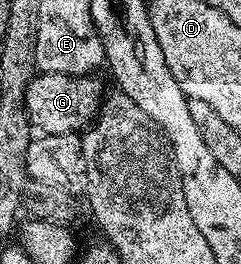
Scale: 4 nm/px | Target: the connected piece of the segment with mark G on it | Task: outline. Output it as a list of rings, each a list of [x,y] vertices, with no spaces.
[[[45,72],[31,80],[25,96],[27,116],[40,133],[52,136],[66,132],[82,133],[91,127],[105,99],[103,84],[98,75],[66,76]]]

